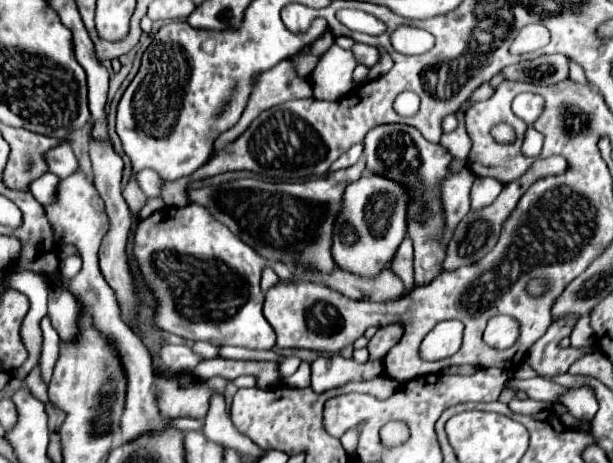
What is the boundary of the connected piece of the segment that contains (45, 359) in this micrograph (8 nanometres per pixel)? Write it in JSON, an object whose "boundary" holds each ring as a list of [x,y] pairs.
{"boundary":[[[44,316],[40,320],[40,328],[42,328],[42,356],[40,356],[42,378],[44,378],[44,382],[50,382],[50,370],[54,368],[54,358],[58,356],[60,336],[58,336],[58,332],[54,332],[48,316]]]}

